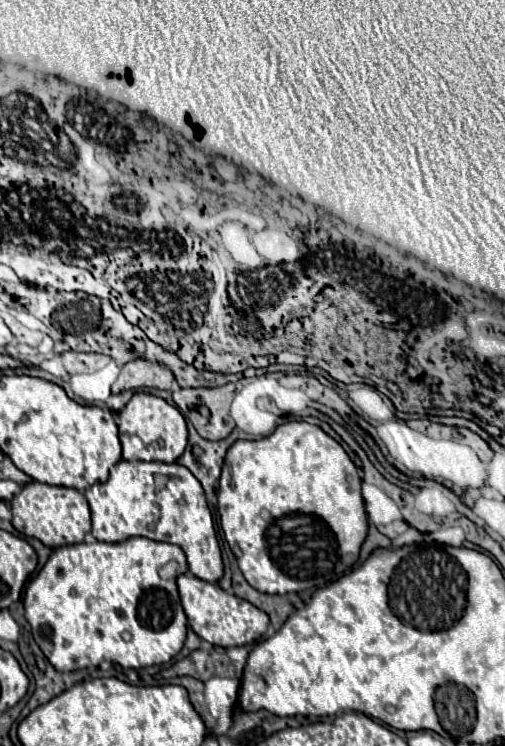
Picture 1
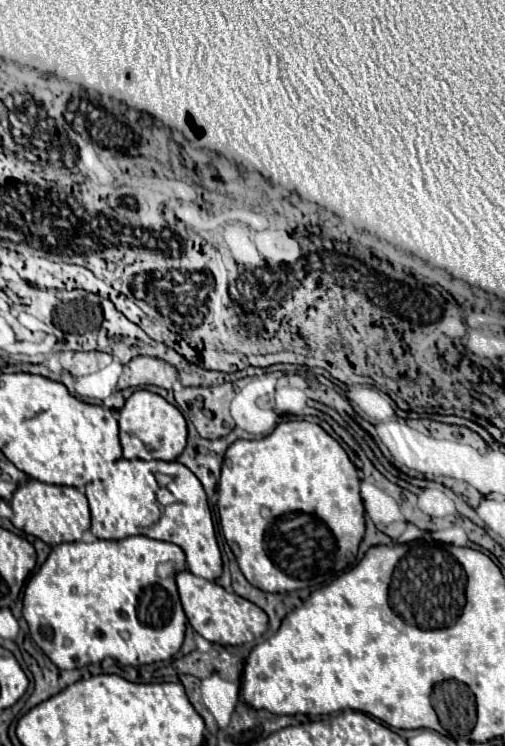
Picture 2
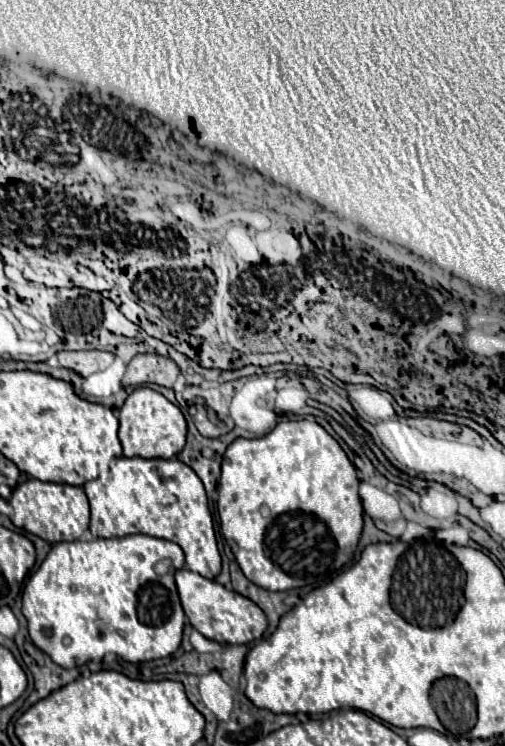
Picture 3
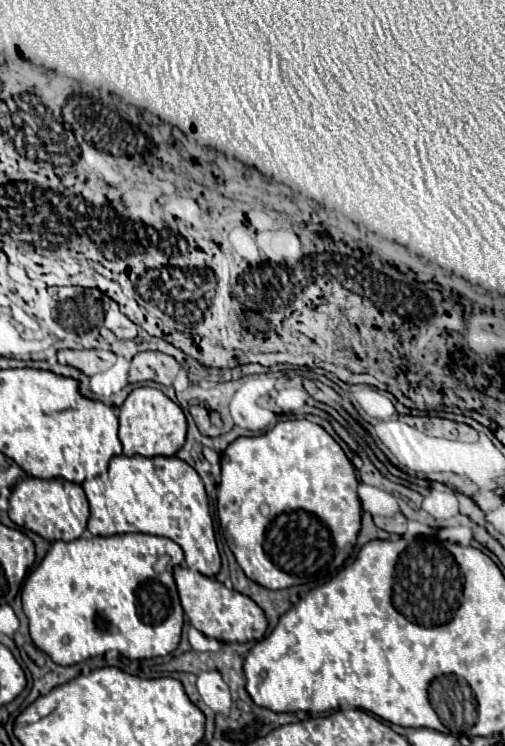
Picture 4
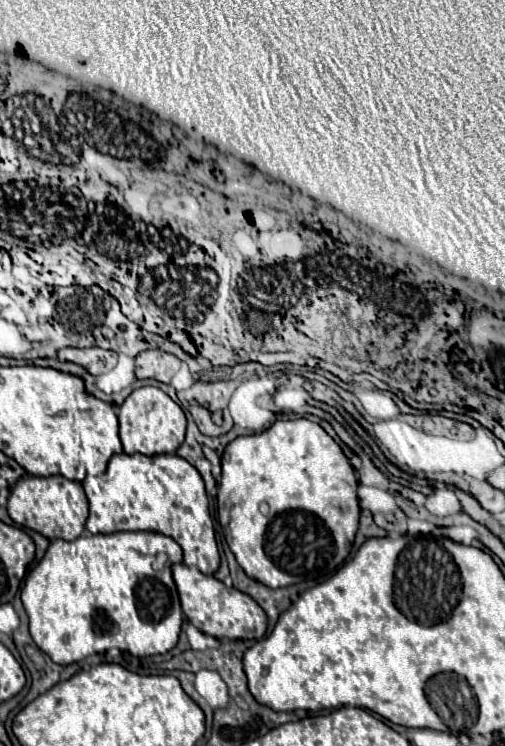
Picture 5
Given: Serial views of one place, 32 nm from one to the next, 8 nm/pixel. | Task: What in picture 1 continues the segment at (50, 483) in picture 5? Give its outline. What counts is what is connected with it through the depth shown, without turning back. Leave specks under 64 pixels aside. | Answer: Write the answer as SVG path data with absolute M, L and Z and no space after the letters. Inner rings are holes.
M28 482L22 490L12 498L12 524L24 536L38 538L42 544L50 548L58 548L62 544L78 544L84 540L84 534L90 532L90 508L82 492L66 486L50 486L42 482Z

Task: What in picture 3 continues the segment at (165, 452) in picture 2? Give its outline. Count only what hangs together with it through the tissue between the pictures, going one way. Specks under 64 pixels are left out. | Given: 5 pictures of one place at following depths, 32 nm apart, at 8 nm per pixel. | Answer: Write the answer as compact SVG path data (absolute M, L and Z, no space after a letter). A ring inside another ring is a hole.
M136 388L118 410L120 442L124 456L142 458L174 458L186 444L186 418L176 404L152 388Z

